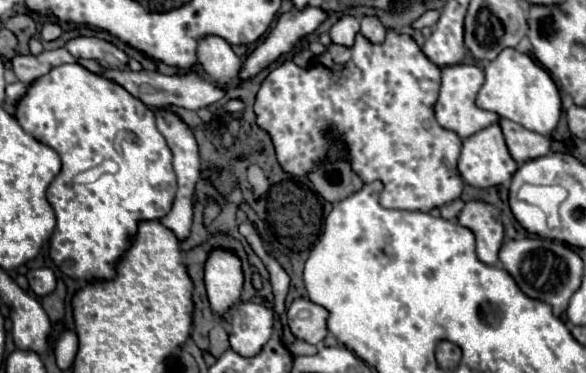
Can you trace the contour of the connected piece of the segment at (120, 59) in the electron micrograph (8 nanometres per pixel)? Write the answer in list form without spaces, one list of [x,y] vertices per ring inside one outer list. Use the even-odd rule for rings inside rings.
[[[75,37],[65,43],[65,49],[73,57],[97,59],[105,69],[127,69],[127,55],[101,37]]]

